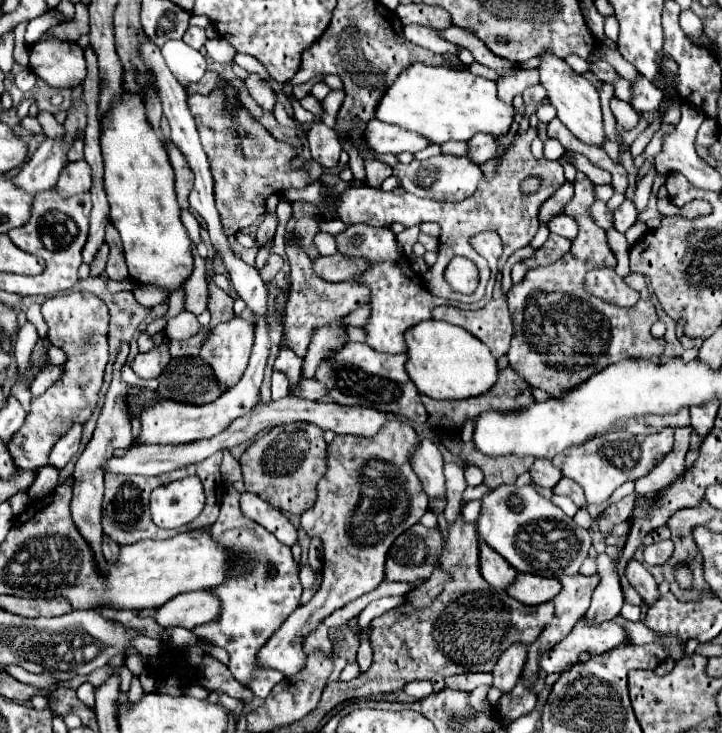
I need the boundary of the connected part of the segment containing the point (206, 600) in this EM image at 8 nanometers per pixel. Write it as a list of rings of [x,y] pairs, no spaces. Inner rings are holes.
[[[191,591],[167,601],[159,609],[153,609],[153,619],[161,627],[185,627],[209,623],[219,617],[219,599],[209,591]]]

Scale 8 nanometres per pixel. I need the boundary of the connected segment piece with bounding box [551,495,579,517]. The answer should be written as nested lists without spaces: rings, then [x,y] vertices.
[[[553,495],[551,501],[553,501],[553,503],[555,503],[563,513],[567,513],[569,517],[573,517],[573,515],[577,513],[577,509],[579,509],[579,507],[575,507],[567,497],[557,497],[557,495]]]

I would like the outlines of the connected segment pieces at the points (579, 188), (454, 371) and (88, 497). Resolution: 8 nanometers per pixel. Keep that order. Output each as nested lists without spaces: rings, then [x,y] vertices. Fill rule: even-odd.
[[[577,171],[575,197],[565,207],[565,213],[573,215],[579,225],[579,233],[573,241],[571,251],[549,267],[529,269],[525,279],[511,287],[511,291],[507,293],[509,313],[513,319],[513,339],[507,353],[509,365],[529,385],[541,387],[555,397],[579,385],[599,369],[627,357],[645,357],[657,361],[665,345],[663,339],[651,335],[651,325],[657,321],[657,315],[649,297],[641,297],[635,307],[619,307],[583,289],[585,273],[597,267],[617,265],[617,259],[607,245],[605,231],[593,221],[589,213],[593,201],[595,185],[591,183],[591,179],[587,179],[587,175]],[[557,323],[563,323],[569,329],[569,343],[559,341],[555,327]],[[573,353],[601,355],[601,359],[571,359]]]
[[[427,319],[405,333],[407,375],[415,387],[431,399],[465,399],[487,391],[497,379],[497,359],[487,345],[459,325]]]
[[[123,345],[117,361],[113,365],[113,381],[111,387],[105,395],[105,403],[103,403],[103,411],[97,419],[97,429],[91,437],[91,441],[87,443],[85,451],[79,455],[77,465],[75,465],[75,485],[73,485],[73,501],[71,501],[71,515],[75,525],[79,527],[81,535],[91,543],[91,549],[97,555],[97,563],[105,569],[105,559],[101,555],[101,537],[103,537],[103,529],[101,529],[101,501],[103,501],[103,465],[113,457],[113,451],[119,447],[129,449],[133,445],[133,435],[131,435],[131,423],[127,417],[127,403],[125,403],[125,395],[127,395],[127,383],[121,379],[119,369],[121,365],[127,361],[129,355],[129,345]]]

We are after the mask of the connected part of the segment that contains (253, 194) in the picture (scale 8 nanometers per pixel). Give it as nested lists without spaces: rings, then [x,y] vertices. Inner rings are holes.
[[[217,87],[207,97],[191,95],[187,105],[195,117],[203,149],[211,163],[215,201],[227,235],[253,225],[255,219],[265,213],[265,199],[269,195],[277,195],[287,189],[305,189],[311,183],[307,165],[301,165],[299,169],[291,167],[291,161],[297,157],[297,153],[289,143],[277,141],[261,123],[249,115],[247,109],[239,109],[237,115],[227,111],[223,89]]]

